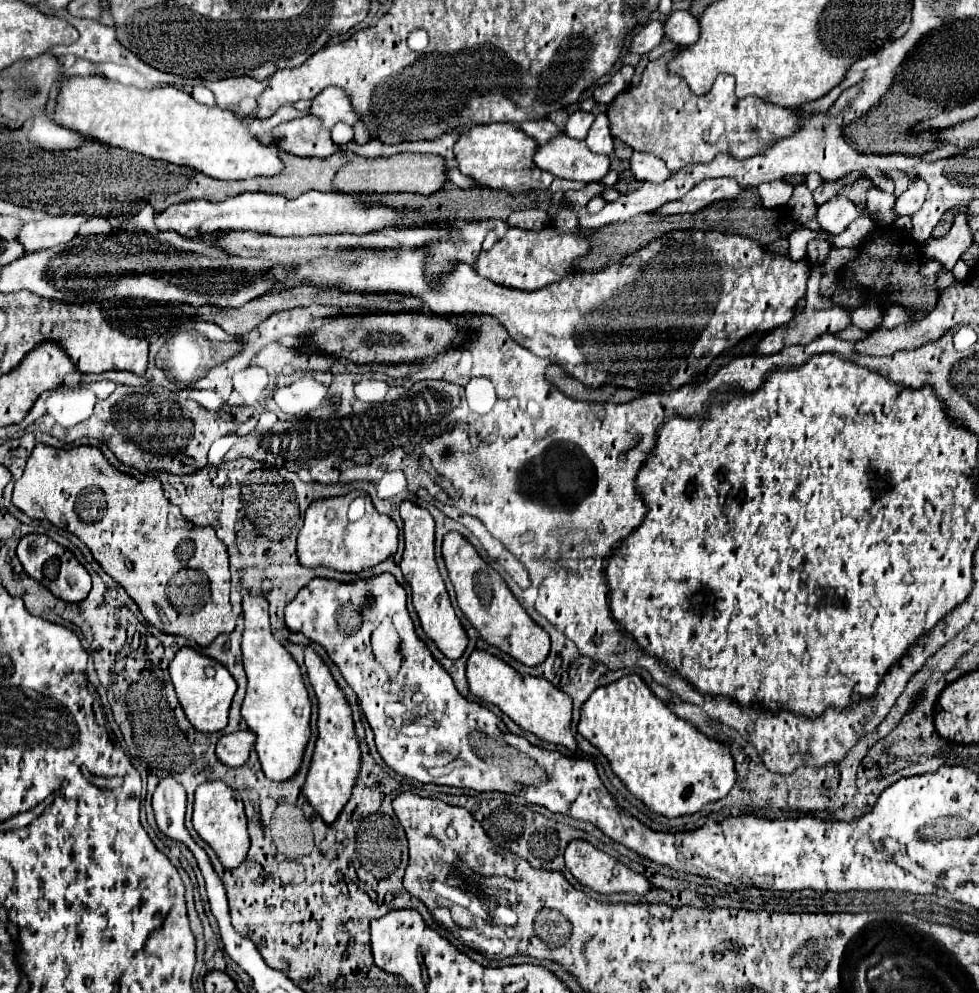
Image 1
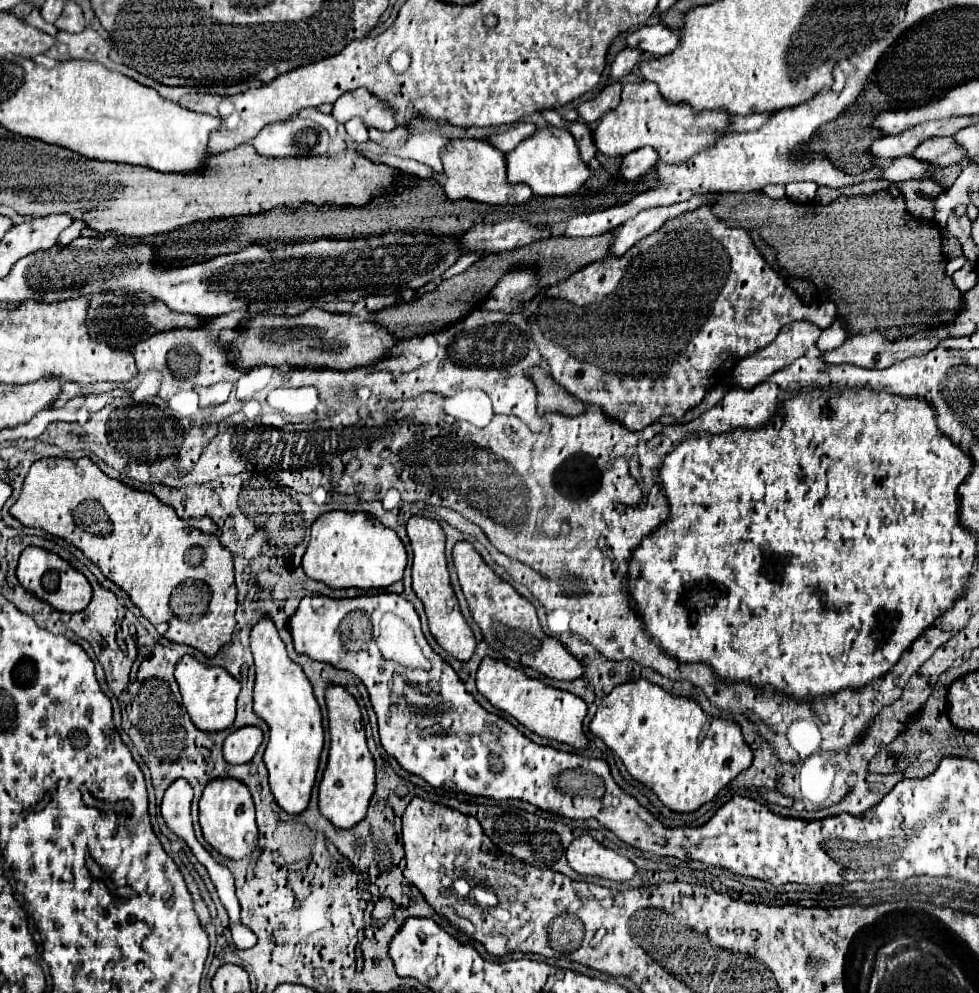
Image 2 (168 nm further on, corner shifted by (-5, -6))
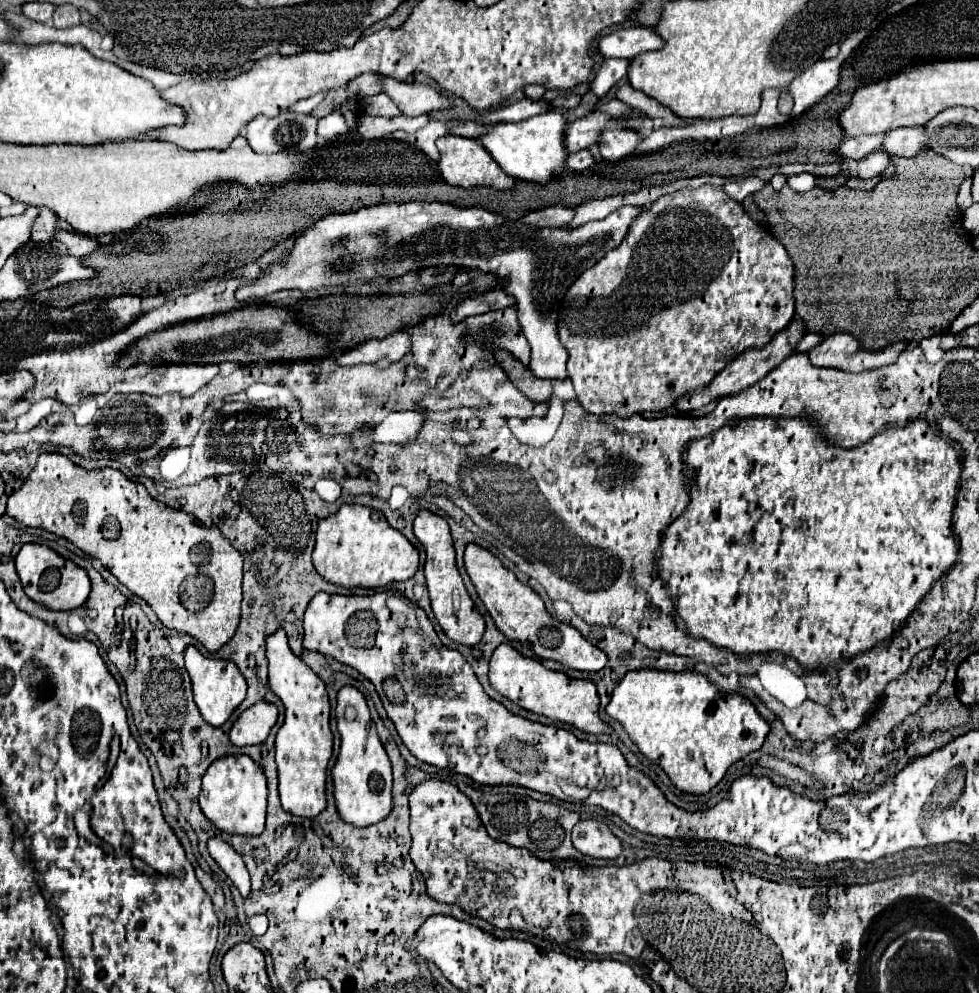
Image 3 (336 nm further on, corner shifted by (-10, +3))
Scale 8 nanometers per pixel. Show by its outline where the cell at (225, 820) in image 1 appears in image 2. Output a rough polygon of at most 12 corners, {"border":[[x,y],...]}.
{"border":[[214,779],[200,797],[204,839],[242,859],[258,845],[248,787]]}

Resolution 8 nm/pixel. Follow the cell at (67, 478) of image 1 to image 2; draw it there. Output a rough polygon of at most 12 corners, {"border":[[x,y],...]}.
{"border":[[88,457],[10,515],[80,549],[168,641],[214,657],[230,551]]}

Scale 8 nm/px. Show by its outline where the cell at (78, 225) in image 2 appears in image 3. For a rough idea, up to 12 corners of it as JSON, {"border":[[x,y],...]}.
{"border":[[39,208],[33,240],[55,238],[59,218],[49,208]]}

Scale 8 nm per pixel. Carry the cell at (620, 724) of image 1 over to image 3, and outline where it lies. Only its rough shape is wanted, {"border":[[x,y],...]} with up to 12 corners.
{"border":[[627,672],[605,712],[707,794],[769,724],[699,672]]}

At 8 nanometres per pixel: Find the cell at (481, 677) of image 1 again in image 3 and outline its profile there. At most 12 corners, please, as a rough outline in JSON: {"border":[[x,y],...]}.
{"border":[[507,644],[493,690],[519,708],[609,734],[591,680],[575,680]]}

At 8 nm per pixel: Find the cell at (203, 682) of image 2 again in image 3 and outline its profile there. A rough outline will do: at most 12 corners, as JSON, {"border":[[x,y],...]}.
{"border":[[185,650],[201,716],[221,726],[245,700],[245,678],[229,660]]}

